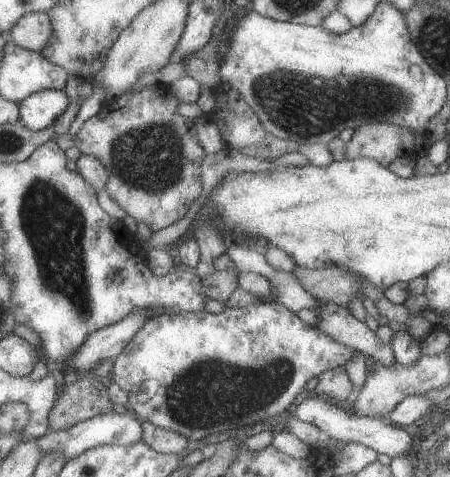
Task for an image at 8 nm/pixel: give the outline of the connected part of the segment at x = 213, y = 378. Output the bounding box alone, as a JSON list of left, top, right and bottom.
[111,301,354,445]

